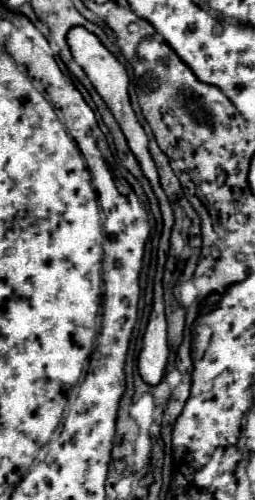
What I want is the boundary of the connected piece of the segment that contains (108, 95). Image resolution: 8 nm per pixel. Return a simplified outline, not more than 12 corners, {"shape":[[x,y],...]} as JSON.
{"shape":[[73,27],[73,59],[111,109],[163,213],[167,247],[173,211],[149,139],[135,117],[125,67],[93,33]]}

